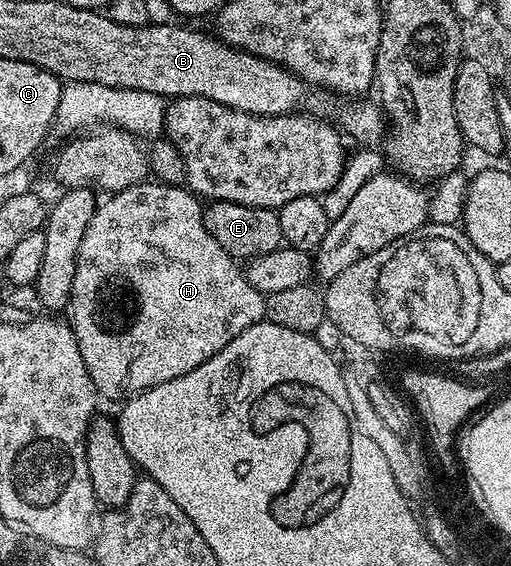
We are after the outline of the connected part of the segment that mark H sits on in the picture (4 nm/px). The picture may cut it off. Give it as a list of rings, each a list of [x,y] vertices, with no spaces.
[[[144,181],[126,187],[124,191],[117,191],[106,196],[107,199],[96,206],[93,221],[89,221],[89,229],[85,229],[85,237],[81,237],[81,249],[77,253],[77,273],[73,277],[73,293],[69,304],[69,322],[75,330],[77,345],[81,349],[81,357],[85,361],[85,369],[89,369],[89,377],[93,381],[96,392],[107,399],[126,401],[141,391],[148,391],[153,385],[161,385],[165,381],[173,381],[173,377],[181,377],[197,365],[209,361],[233,337],[245,333],[255,323],[262,323],[265,319],[265,297],[253,285],[249,285],[244,268],[237,260],[209,234],[203,220],[204,204],[186,186],[171,186],[158,181]]]

